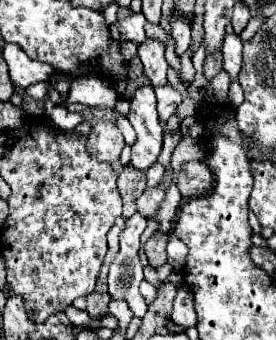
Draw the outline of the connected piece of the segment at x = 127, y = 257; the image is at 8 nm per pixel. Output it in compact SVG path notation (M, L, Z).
M135 212L121 232L121 250L115 262L109 268L109 294L111 298L125 298L135 316L143 316L147 312L147 304L139 292L139 284L143 280L143 266L139 262L139 240L147 228L147 218L141 212Z

